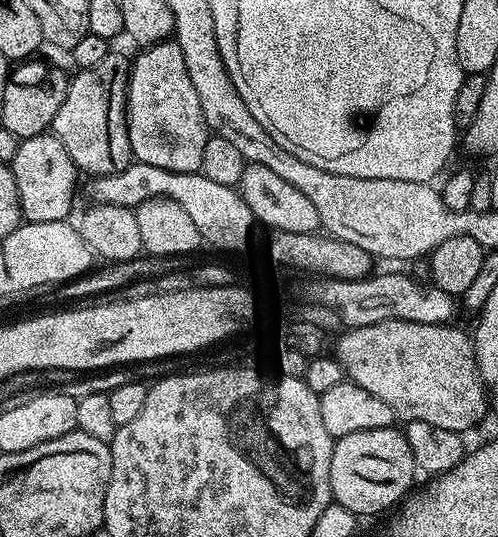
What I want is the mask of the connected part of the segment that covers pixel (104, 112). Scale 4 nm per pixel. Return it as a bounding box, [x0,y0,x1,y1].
[51,53,133,176]

